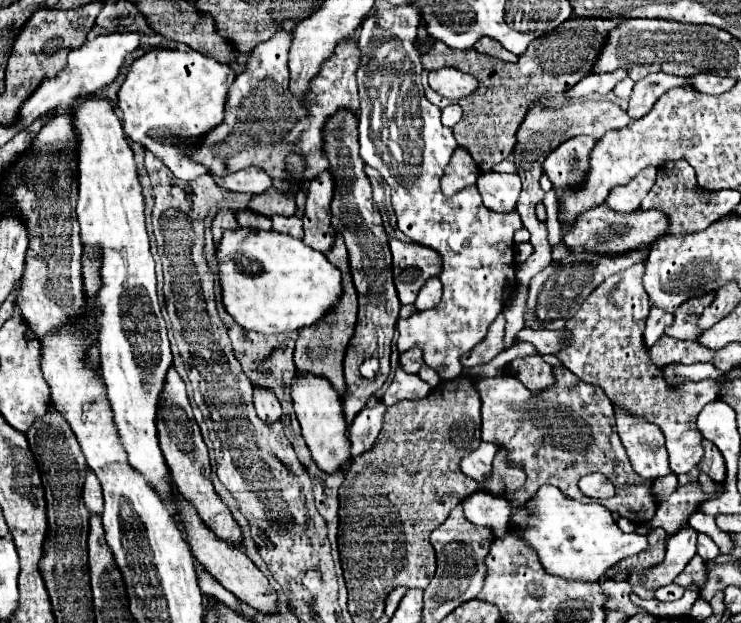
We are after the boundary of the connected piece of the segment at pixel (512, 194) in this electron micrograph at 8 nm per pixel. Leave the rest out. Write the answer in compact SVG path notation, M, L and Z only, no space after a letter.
M495 171L481 173L477 179L477 187L487 209L497 213L515 211L515 205L521 193L519 175L507 175L507 173L495 173Z

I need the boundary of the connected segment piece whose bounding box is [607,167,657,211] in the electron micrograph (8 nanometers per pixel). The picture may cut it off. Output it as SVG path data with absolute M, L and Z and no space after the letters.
M647 167L639 171L635 179L631 179L627 185L619 185L611 191L611 195L607 197L607 205L615 211L639 209L643 197L647 195L647 191L651 191L655 183L655 175L657 175L657 167Z

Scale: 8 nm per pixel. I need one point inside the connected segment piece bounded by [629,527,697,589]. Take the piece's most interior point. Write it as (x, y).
(680, 548)

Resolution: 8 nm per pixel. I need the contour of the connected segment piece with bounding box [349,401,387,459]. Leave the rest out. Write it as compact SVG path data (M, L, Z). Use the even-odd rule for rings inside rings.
M381 401L369 403L349 427L349 443L351 443L351 459L369 451L375 445L375 439L381 431L381 417L387 407Z

